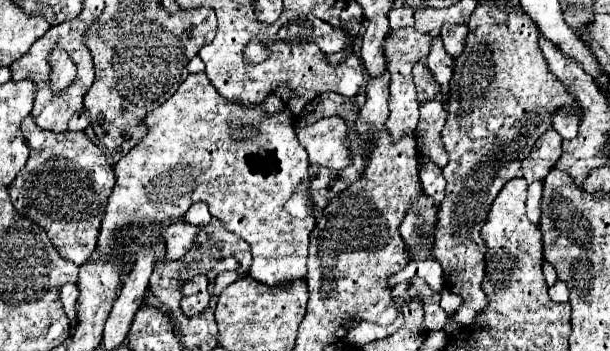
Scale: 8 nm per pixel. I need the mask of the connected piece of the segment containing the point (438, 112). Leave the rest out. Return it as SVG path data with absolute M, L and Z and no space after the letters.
M429 100L420 107L419 126L415 130L415 140L419 154L427 154L433 158L437 166L447 164L447 152L441 142L441 128L445 124L445 110L443 102Z

